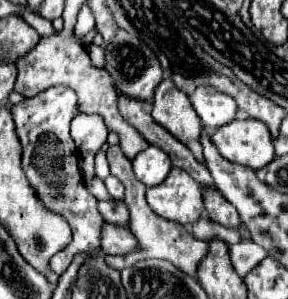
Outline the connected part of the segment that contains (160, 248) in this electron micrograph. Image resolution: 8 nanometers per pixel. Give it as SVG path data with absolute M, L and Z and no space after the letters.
M109 146L109 150L107 150L107 162L111 166L111 174L117 176L123 182L123 186L125 186L125 204L127 204L127 208L131 212L131 224L129 224L129 228L135 234L135 238L139 240L139 250L133 252L133 254L123 254L123 256L109 256L109 254L105 254L103 256L105 262L109 266L113 266L115 270L123 270L123 268L133 266L135 262L139 262L143 258L161 258L161 260L169 260L173 266L177 266L185 274L197 278L197 266L201 264L201 260L209 252L209 248L207 248L209 242L197 240L179 222L165 220L159 214L153 214L153 210L149 208L149 204L145 202L145 184L139 182L133 176L131 160L125 158L125 154L121 154L121 146Z

